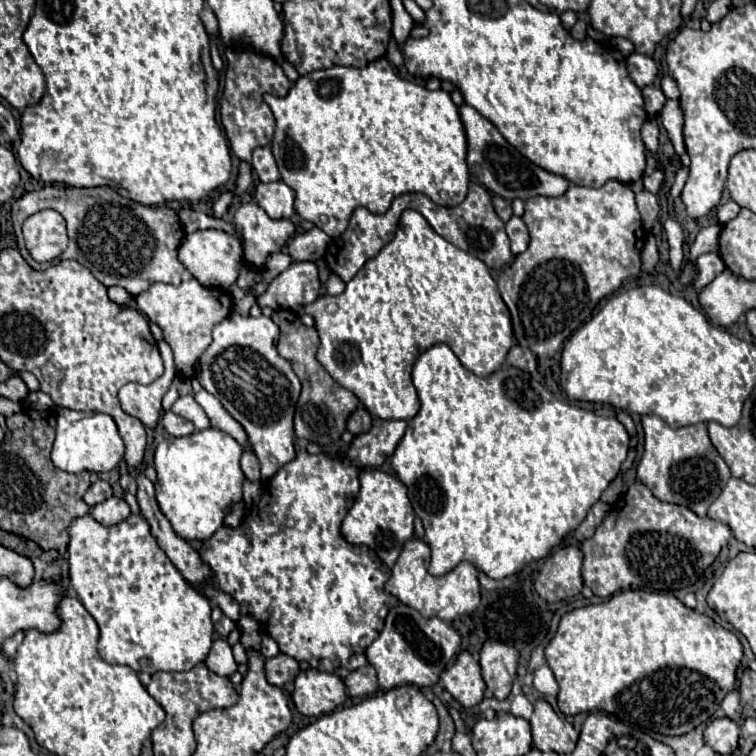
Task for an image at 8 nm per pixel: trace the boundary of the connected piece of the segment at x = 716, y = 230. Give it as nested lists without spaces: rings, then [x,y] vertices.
[[[717,224],[702,228],[696,236],[694,243],[691,245],[687,263],[693,263],[693,265],[695,265],[695,273],[697,273],[697,275],[699,275],[699,269],[697,269],[697,257],[699,257],[701,253],[718,250],[720,231],[721,227]]]

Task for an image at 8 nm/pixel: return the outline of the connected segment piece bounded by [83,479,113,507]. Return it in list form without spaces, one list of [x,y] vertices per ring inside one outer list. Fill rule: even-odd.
[[[99,479],[97,483],[93,483],[91,487],[89,487],[89,491],[85,493],[85,503],[89,505],[89,507],[93,507],[93,505],[97,505],[97,503],[101,503],[101,501],[105,501],[105,499],[109,499],[113,493],[111,493],[111,485],[107,483],[107,481],[103,481],[103,479]]]

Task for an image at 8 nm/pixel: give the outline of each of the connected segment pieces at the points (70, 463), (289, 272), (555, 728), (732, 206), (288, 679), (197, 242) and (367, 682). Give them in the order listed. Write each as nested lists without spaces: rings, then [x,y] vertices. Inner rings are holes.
[[[61,407],[57,409],[57,437],[53,443],[51,459],[59,469],[69,473],[111,471],[123,459],[123,451],[125,445],[121,441],[113,417],[105,413],[85,413],[85,411],[73,411]]]
[[[311,261],[291,263],[281,275],[277,275],[257,297],[259,307],[271,309],[295,309],[311,303],[321,295],[321,283],[317,277],[317,265]]]
[[[545,699],[535,701],[535,711],[529,723],[533,729],[533,745],[539,751],[555,751],[565,755],[575,749],[579,733],[571,723],[563,721]]]
[[[729,199],[727,203],[723,203],[723,205],[719,205],[717,211],[715,211],[717,223],[719,223],[719,225],[725,225],[727,221],[731,221],[731,219],[739,213],[739,209],[741,209],[741,207],[739,207],[735,201],[731,201],[731,199]]]
[[[279,653],[277,657],[265,661],[267,681],[275,687],[285,687],[287,683],[293,683],[297,673],[299,673],[299,663],[285,653]]]
[[[205,229],[185,235],[179,247],[179,261],[191,271],[191,275],[205,287],[227,289],[237,281],[237,275],[243,267],[243,249],[235,235],[217,229]]]
[[[371,665],[351,671],[349,677],[345,679],[345,685],[347,685],[349,695],[353,695],[353,697],[365,697],[365,695],[373,695],[379,691],[377,673]]]

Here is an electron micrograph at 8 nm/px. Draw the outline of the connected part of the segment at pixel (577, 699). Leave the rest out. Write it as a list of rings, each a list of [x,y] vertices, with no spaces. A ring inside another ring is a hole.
[[[641,589],[639,591],[619,591],[609,601],[579,607],[579,609],[565,613],[559,621],[559,629],[557,629],[555,637],[545,647],[545,659],[547,659],[551,671],[555,673],[555,679],[559,683],[557,705],[559,705],[563,715],[577,715],[577,713],[599,709],[599,711],[607,711],[607,713],[615,715],[623,723],[637,725],[637,727],[643,727],[647,731],[661,733],[661,735],[683,735],[683,733],[689,733],[691,729],[695,729],[697,725],[705,723],[707,719],[711,719],[711,715],[719,709],[723,697],[735,687],[735,671],[737,671],[741,657],[743,657],[743,647],[733,631],[717,625],[711,617],[701,615],[695,609],[685,607],[671,593],[649,593],[649,591],[641,591]]]

